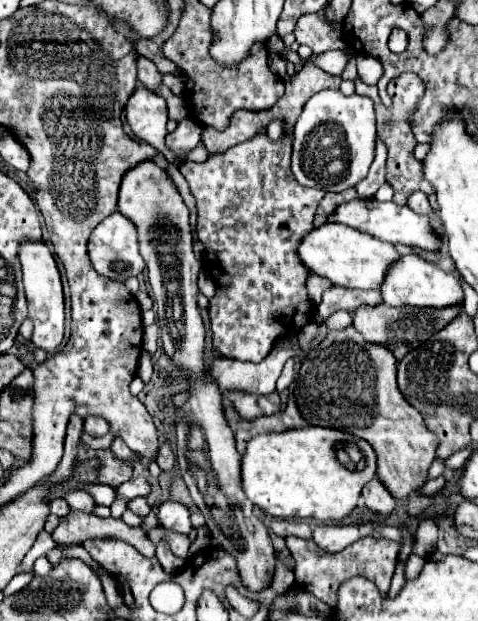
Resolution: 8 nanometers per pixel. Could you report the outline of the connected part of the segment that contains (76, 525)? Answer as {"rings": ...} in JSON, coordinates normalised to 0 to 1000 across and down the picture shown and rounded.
{"rings":[[[151,821],[142,831],[126,834],[126,844],[109,857],[121,876],[172,876],[180,870],[243,866],[276,876],[305,899],[326,895],[326,879],[305,870],[305,857],[293,850],[272,850],[243,834],[205,834],[167,821]]]}

